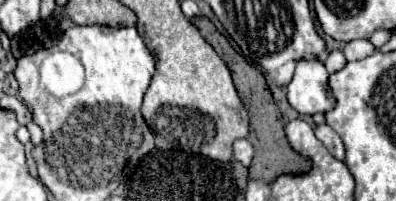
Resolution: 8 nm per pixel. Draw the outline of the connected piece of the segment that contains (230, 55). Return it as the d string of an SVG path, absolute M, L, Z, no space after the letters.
M194 16L190 22L200 30L200 34L206 38L206 42L210 42L210 46L222 56L222 60L230 68L236 90L238 90L238 94L240 94L240 98L242 98L242 102L250 114L250 136L248 136L248 140L256 148L256 154L254 154L254 160L250 166L250 178L252 180L264 180L264 182L272 184L280 174L304 174L304 172L308 172L312 168L312 162L290 148L288 138L284 134L284 126L282 126L282 114L280 114L278 106L274 104L274 98L272 98L272 92L268 90L264 74L256 66L248 64L246 58L230 46L226 36L220 34L216 30L216 26L206 16Z

